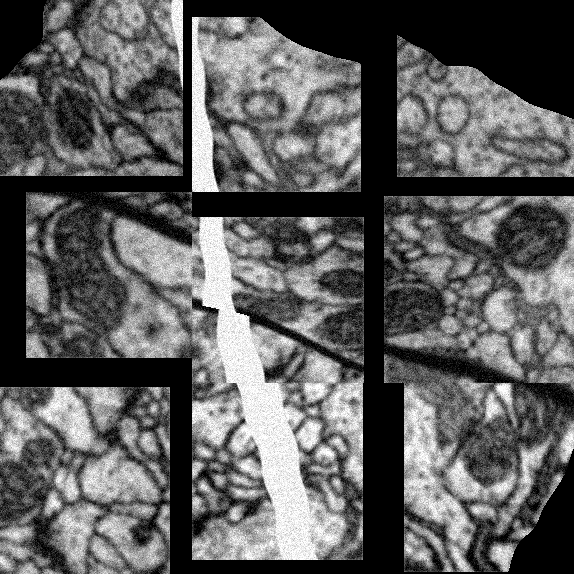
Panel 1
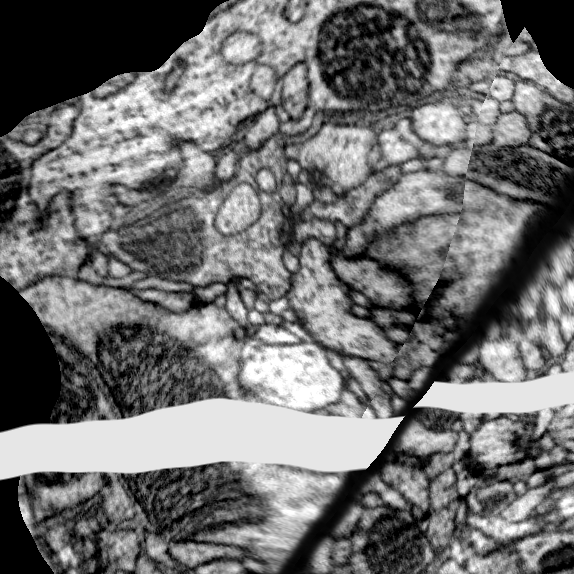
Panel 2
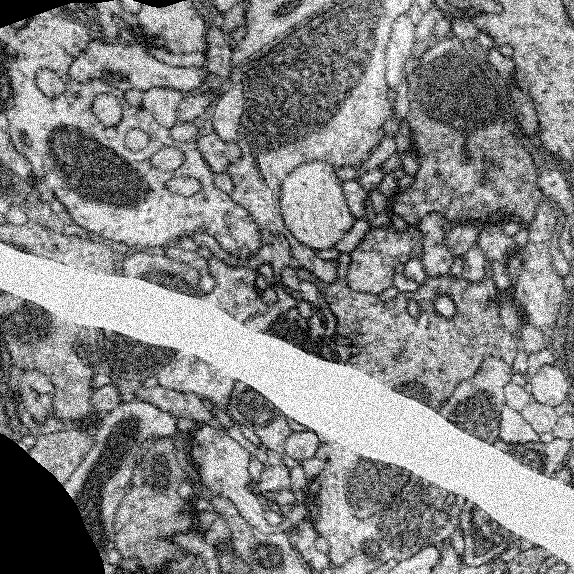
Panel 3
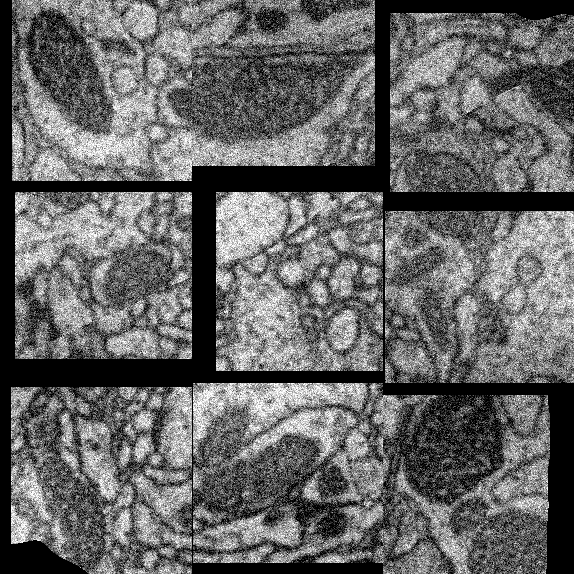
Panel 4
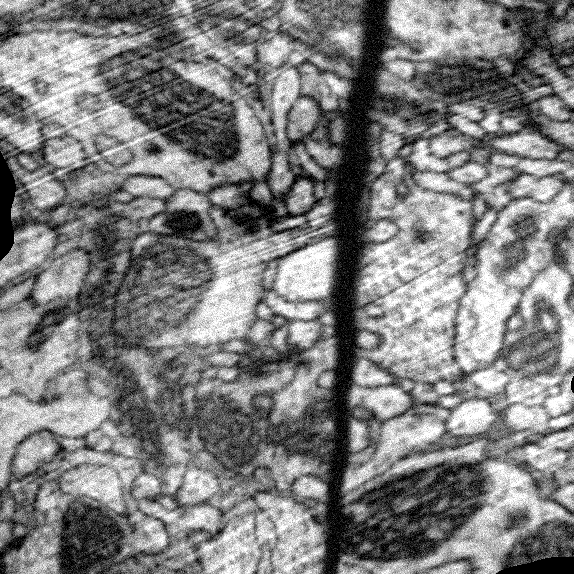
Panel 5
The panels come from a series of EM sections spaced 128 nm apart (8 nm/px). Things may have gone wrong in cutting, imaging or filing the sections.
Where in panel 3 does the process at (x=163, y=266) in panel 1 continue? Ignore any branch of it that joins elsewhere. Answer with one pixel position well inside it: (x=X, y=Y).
(x=314, y=209)

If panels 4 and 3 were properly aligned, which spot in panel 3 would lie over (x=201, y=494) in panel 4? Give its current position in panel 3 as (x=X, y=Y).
(x=389, y=534)

